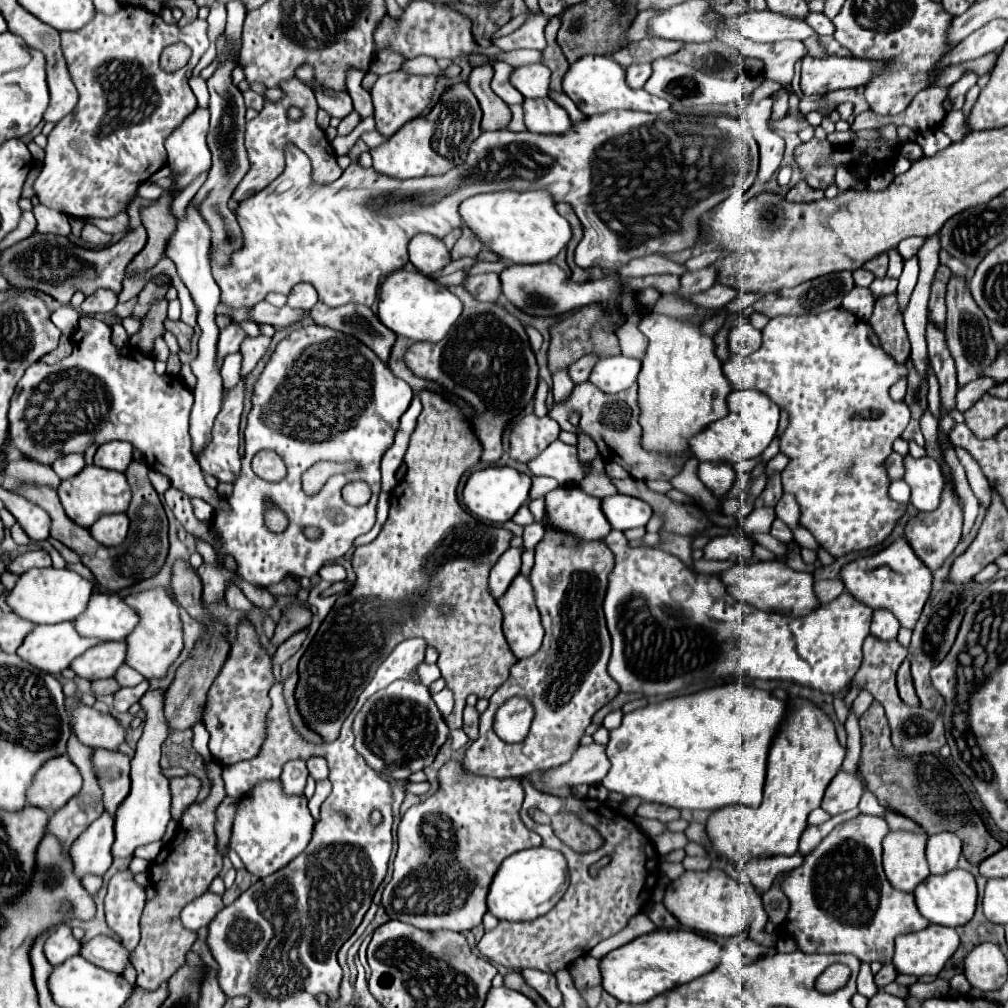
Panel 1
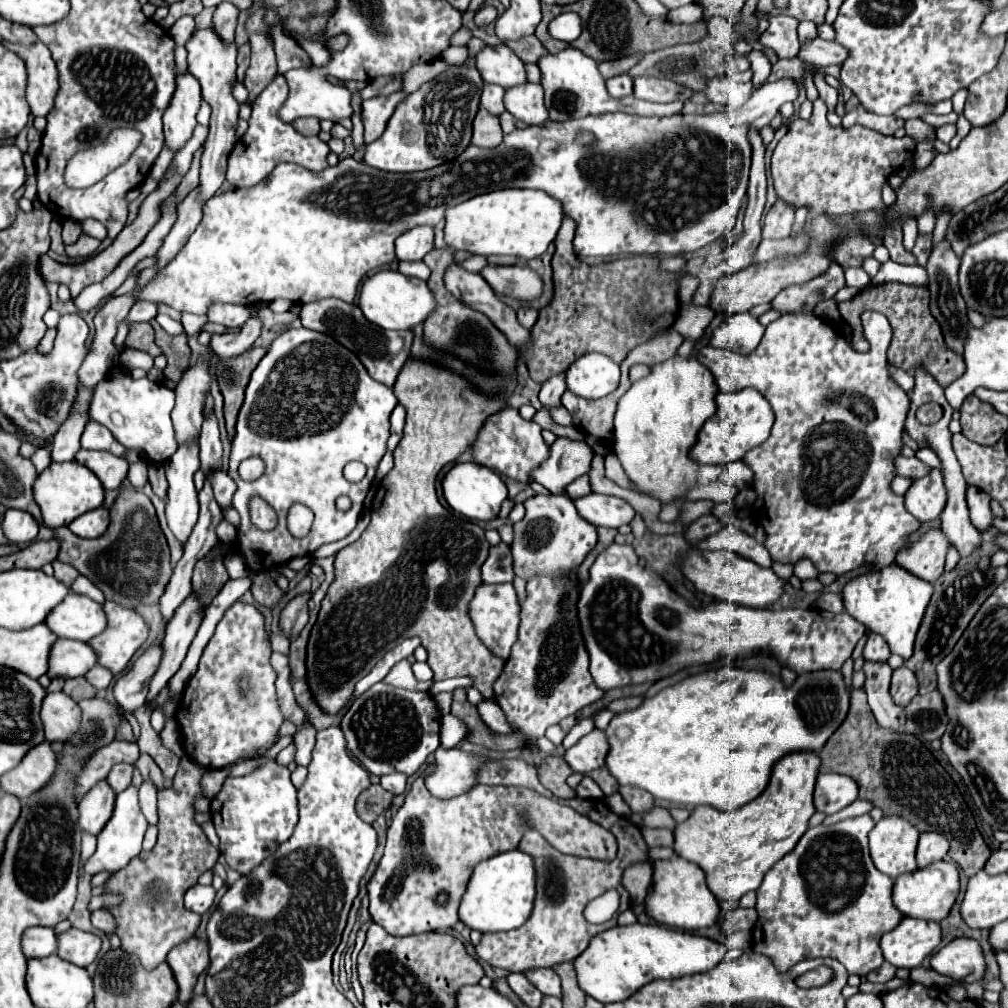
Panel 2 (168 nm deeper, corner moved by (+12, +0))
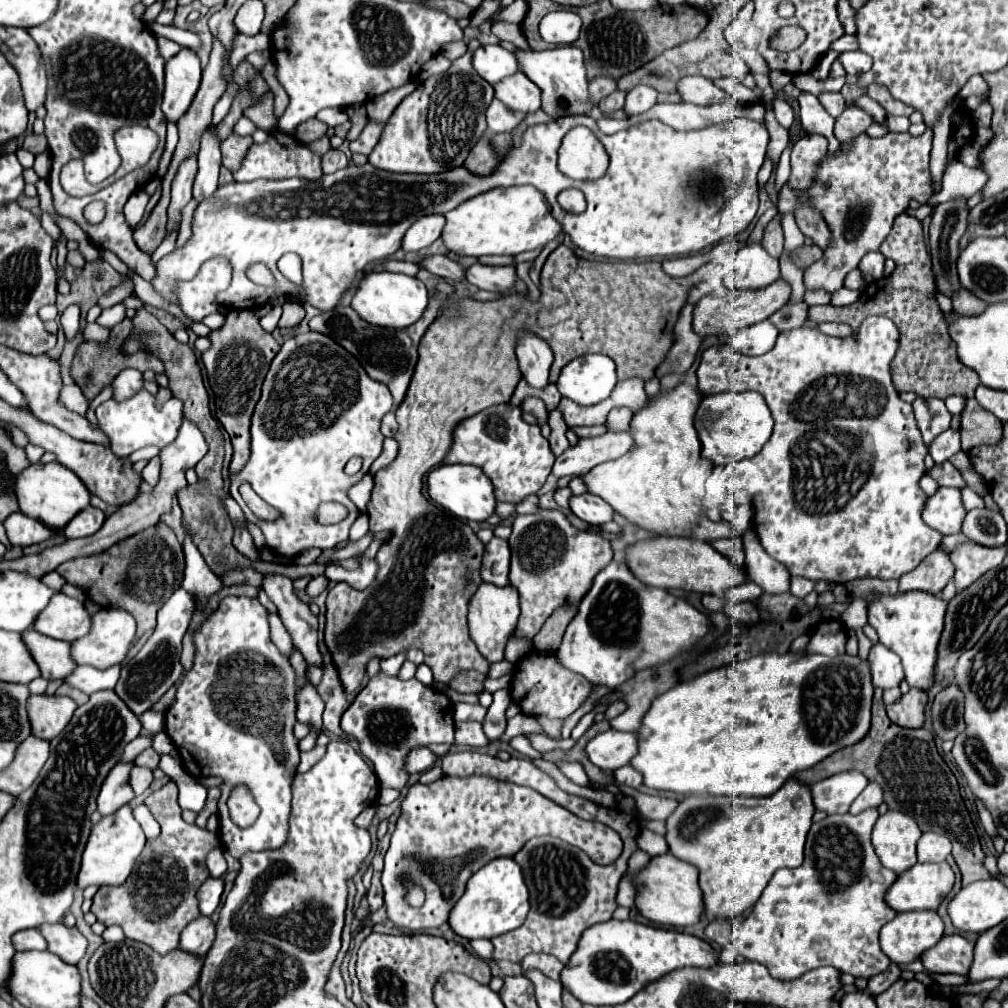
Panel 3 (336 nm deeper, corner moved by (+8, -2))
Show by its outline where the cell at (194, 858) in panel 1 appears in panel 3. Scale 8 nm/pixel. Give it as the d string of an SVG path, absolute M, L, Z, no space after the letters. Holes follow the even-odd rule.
M173 781L165 783L159 791L151 793L145 799L145 805L149 807L153 817L159 821L161 835L155 841L145 843L143 853L135 861L135 869L131 871L131 877L123 885L119 885L119 887L101 887L95 893L91 913L103 925L119 925L127 939L141 941L141 943L153 947L157 953L169 953L169 951L179 947L181 929L199 915L199 903L197 903L195 893L197 893L199 885L209 877L205 857L211 849L215 849L219 845L219 837L217 837L217 833L211 833L207 829L199 829L197 825L189 825L189 823L183 821L181 807L177 803L177 785Z

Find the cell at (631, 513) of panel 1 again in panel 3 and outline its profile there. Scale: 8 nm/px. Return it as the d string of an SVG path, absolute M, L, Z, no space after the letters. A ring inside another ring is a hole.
M591 493L573 495L569 499L569 507L579 519L583 519L589 525L601 525L601 523L613 521L615 517L615 511L605 501L599 501L599 497Z

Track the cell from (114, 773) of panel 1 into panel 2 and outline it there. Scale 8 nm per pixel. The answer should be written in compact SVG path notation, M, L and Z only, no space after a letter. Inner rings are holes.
M119 763L119 765L115 765L115 767L109 771L109 775L107 775L105 781L109 783L109 787L111 787L115 793L121 793L125 787L129 787L131 775L133 775L133 765L129 765L129 763Z

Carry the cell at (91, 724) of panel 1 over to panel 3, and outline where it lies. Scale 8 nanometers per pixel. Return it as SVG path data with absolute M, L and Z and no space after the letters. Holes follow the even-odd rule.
M31 695L27 701L27 715L31 717L33 735L45 741L57 737L71 721L77 703L71 697L59 695Z

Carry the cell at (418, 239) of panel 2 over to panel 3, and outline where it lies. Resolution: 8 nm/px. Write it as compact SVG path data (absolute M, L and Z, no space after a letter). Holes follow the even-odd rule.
M443 215L419 217L419 221L415 221L415 225L411 225L411 229L405 233L403 249L405 251L419 251L423 247L429 247L435 239L439 239L443 225L445 225Z

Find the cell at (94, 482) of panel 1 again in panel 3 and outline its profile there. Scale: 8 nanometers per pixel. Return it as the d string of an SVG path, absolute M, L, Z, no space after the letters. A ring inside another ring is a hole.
M35 463L23 469L15 477L15 497L19 503L19 511L45 523L51 529L63 529L71 517L75 517L81 509L89 505L89 491L83 481L69 469L59 463Z

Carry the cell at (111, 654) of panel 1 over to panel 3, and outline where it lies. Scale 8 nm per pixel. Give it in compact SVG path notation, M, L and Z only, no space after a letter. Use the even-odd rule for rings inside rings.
M29 629L27 633L21 633L21 637L27 649L31 649L31 655L35 657L35 663L39 665L43 679L47 681L63 679L77 667L75 661L71 659L67 641L45 637L33 629Z

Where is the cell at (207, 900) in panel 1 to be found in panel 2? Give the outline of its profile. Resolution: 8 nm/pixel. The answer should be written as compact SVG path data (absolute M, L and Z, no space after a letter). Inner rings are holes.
M195 885L185 893L185 909L203 915L215 901L215 889L213 887L203 887Z

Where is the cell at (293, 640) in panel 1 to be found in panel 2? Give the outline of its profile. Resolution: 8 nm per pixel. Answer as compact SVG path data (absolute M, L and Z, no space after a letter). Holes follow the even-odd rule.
M309 593L305 595L299 595L295 599L291 599L283 611L281 611L281 617L279 617L279 629L283 631L285 637L289 639L295 639L301 629L305 627L307 619L309 619L309 613L307 613L307 601L309 601Z

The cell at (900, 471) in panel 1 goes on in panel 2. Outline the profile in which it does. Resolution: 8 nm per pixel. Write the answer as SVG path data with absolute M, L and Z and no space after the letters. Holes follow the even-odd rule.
M895 457L895 473L901 475L901 477L923 477L929 473L929 465L921 463L919 459L911 457Z

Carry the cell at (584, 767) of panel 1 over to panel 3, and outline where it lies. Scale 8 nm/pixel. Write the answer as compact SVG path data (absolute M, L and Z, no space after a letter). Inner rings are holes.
M609 729L605 733L599 733L593 741L587 745L587 755L593 765L599 769L615 771L631 761L637 753L637 735L635 733L623 733L617 729Z

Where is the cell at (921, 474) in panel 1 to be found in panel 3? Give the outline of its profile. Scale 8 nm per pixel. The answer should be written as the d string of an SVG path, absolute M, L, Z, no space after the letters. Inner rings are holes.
M939 487L939 491L927 499L923 511L925 523L943 535L961 533L965 515L967 511L961 501L961 491L947 487Z

